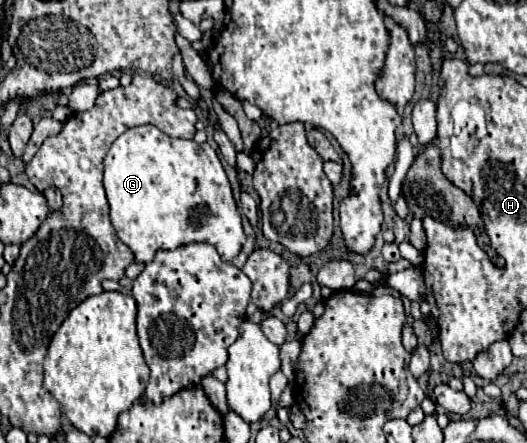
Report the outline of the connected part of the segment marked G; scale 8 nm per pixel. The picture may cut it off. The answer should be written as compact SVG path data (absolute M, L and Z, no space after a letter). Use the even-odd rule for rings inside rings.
M152 124L128 128L114 140L104 158L104 190L110 204L112 226L118 238L134 252L136 262L146 264L158 250L174 250L192 242L206 242L218 250L220 258L232 262L246 240L230 182L218 154L208 142L196 144L194 140L170 138Z

